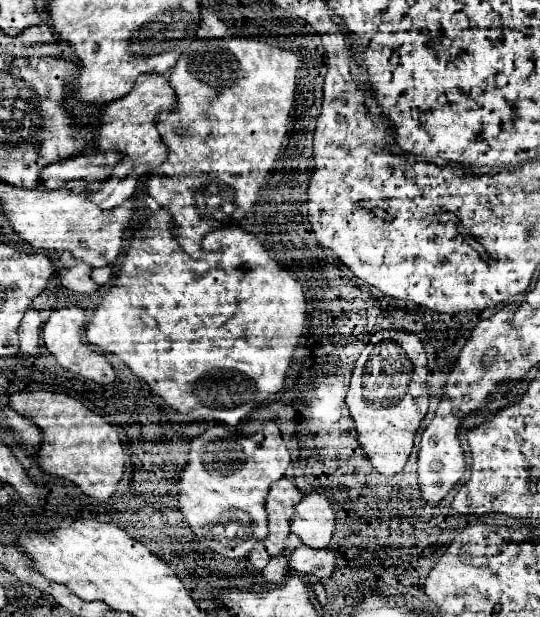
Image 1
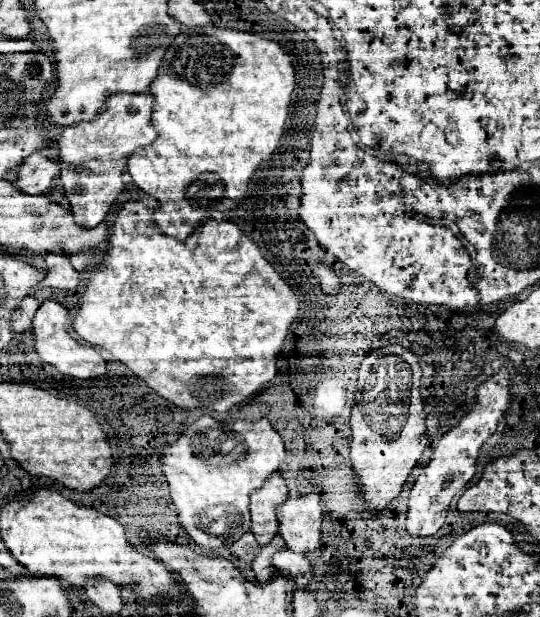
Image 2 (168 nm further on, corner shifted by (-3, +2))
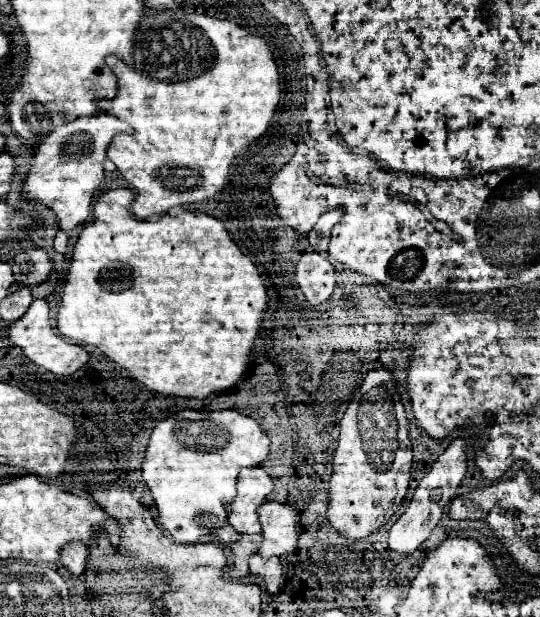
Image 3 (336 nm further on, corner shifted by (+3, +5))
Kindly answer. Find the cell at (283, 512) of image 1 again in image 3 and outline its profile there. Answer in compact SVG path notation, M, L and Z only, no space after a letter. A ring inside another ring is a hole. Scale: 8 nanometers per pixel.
M244 468L238 476L238 492L232 502L226 504L228 508L228 522L230 526L240 534L260 534L260 522L258 522L258 506L266 500L266 496L272 492L274 484L268 478L266 470L256 468Z

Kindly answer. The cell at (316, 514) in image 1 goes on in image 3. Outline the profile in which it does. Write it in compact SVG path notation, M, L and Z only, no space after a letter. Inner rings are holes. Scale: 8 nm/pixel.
M264 502L258 508L258 518L262 524L262 544L256 548L256 554L270 558L282 556L296 550L298 546L298 528L296 528L296 510L280 502Z

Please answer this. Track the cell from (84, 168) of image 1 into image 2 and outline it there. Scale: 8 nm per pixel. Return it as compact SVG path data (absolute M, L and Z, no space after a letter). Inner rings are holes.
M32 153L20 165L16 185L20 191L32 193L32 195L42 195L42 193L50 191L54 183L58 183L60 171L62 171L60 161L46 159L40 153Z

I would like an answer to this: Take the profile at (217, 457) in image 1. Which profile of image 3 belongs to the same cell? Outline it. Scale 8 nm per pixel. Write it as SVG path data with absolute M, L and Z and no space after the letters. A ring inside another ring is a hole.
M182 410L154 428L148 438L144 462L142 462L142 480L148 486L154 504L158 508L158 516L162 528L180 544L198 544L204 536L214 534L218 528L228 524L228 512L224 502L236 496L236 480L242 468L258 466L268 458L270 440L262 432L256 420L236 412L236 410L218 410L218 412L204 412L204 410Z

